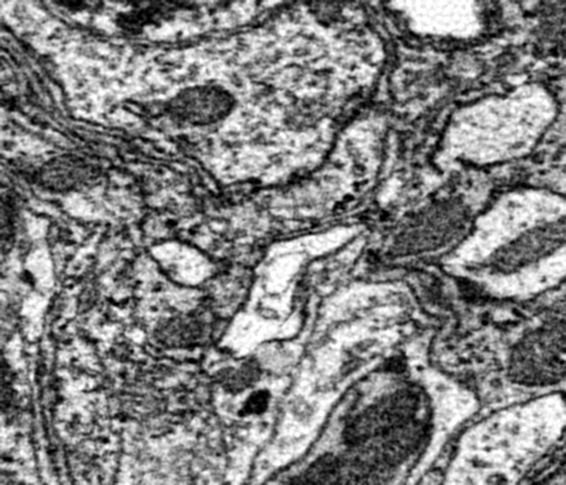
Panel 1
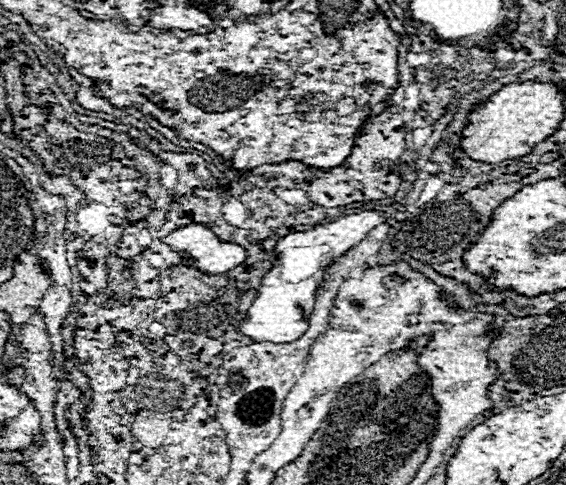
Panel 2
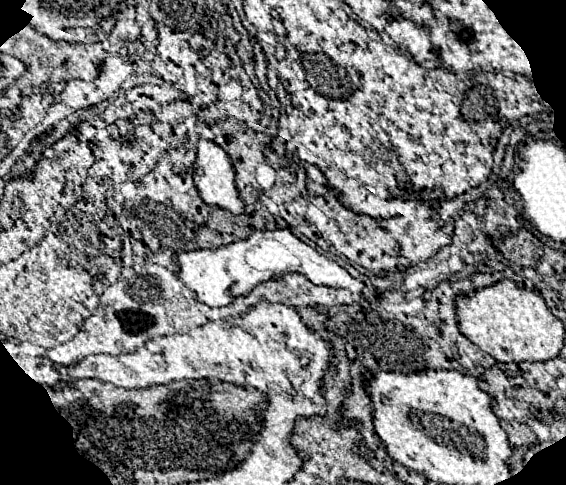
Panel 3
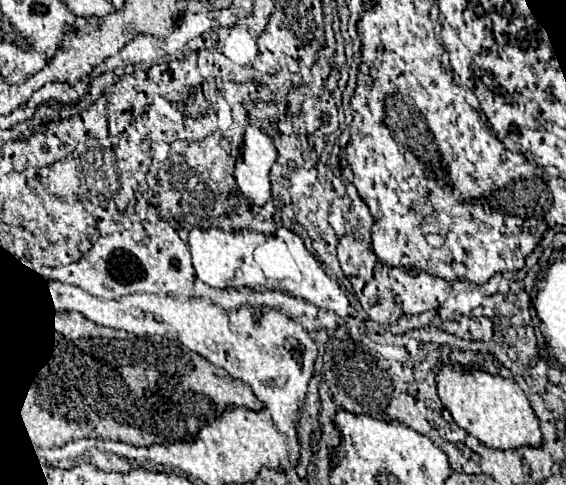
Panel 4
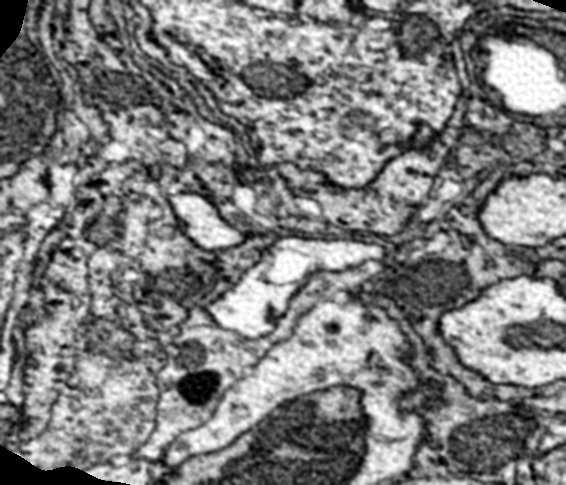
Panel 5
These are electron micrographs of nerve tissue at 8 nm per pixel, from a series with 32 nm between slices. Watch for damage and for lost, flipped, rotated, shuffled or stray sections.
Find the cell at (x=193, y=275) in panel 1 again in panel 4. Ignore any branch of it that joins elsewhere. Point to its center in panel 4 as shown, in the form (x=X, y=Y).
(x=258, y=155)

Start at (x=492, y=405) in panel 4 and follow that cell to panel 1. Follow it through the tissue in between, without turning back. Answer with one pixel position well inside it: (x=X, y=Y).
(x=499, y=125)

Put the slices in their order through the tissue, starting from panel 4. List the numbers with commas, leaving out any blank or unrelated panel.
4, 2, 5, 3, 1

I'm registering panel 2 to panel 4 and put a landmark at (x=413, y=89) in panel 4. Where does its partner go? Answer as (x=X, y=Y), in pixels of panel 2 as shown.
(x=196, y=72)

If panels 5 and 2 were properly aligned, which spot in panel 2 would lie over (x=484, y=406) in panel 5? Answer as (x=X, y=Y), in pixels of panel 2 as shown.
(x=529, y=325)

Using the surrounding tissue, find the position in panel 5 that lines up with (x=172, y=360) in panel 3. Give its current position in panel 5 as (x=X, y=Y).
(x=247, y=404)

